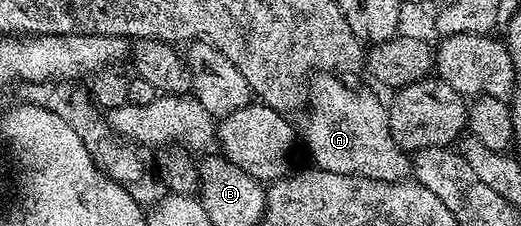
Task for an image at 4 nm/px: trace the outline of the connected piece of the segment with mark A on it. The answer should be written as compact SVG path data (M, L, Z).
M318 74L307 89L307 119L301 127L301 141L305 143L313 161L321 170L335 174L347 174L354 177L371 178L372 181L406 180L412 172L412 160L394 143L390 131L388 106L369 91L354 91L344 78L336 74Z

